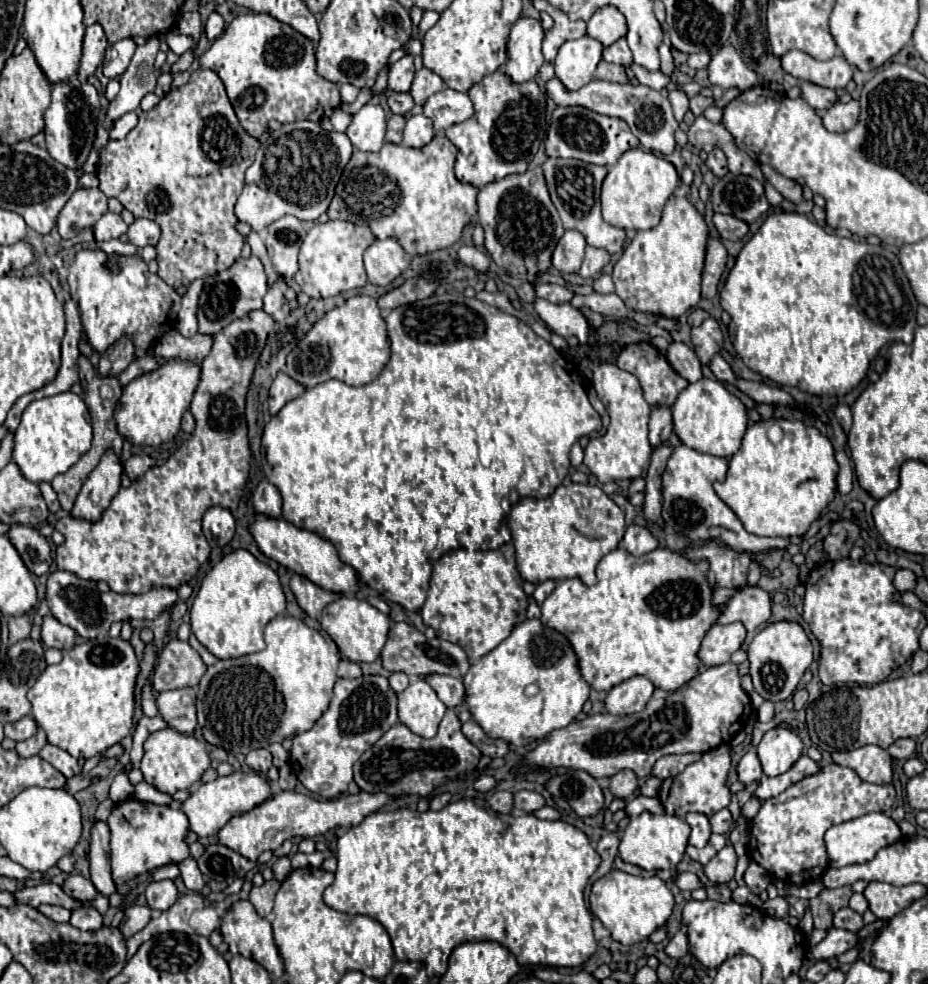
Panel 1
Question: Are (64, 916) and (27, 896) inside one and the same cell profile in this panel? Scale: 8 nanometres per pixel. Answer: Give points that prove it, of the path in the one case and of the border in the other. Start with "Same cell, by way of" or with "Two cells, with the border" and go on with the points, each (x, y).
Two cells, with the border (37, 907), (41, 906), (42, 904), (49, 904), (63, 906), (64, 908), (67, 908), (68, 910), (72, 911)

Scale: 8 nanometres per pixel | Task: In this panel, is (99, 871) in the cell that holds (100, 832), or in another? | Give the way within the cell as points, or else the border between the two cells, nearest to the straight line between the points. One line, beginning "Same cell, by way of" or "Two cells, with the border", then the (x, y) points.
Same cell, by way of (99, 851)

